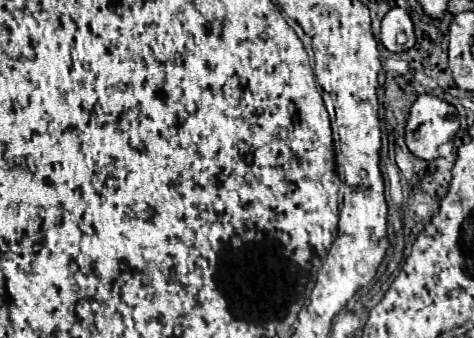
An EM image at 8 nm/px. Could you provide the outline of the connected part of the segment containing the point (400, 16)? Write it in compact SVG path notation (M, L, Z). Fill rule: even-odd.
M392 8L384 18L382 18L382 32L380 32L380 40L382 44L390 50L390 52L404 52L404 50L410 50L416 42L416 36L414 36L414 24L408 16L408 12L404 12L402 8ZM398 32L404 32L406 34L406 42L404 44L398 44L396 36Z

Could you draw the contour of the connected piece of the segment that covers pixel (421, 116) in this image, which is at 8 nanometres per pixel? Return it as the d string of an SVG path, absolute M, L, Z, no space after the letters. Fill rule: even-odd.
M422 94L410 108L406 146L422 160L436 160L440 144L452 140L458 128L458 110L452 104L432 94Z

